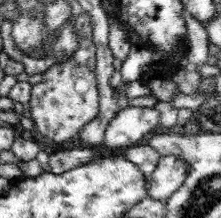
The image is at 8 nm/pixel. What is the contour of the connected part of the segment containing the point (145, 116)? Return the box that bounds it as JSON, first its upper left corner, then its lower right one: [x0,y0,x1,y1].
[103,107,159,150]

